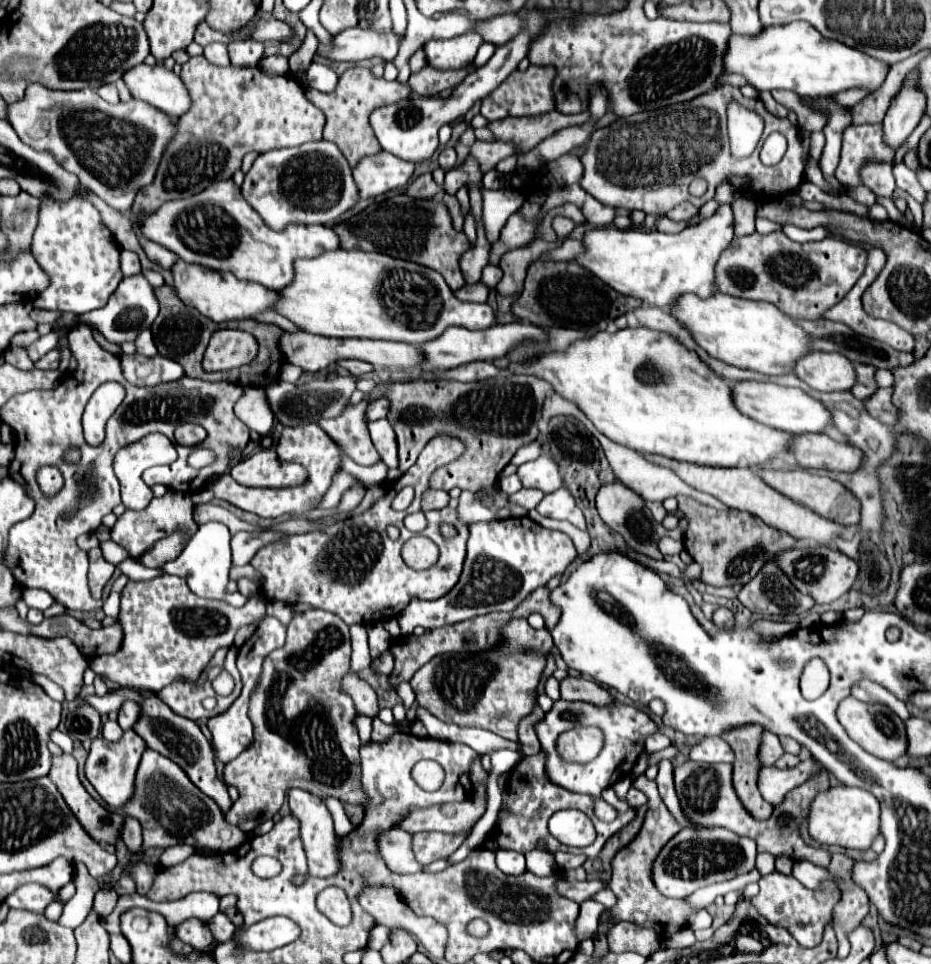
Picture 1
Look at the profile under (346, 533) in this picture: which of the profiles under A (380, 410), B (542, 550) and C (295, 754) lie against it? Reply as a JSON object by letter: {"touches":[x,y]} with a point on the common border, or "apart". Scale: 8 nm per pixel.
{"A":"apart","B":{"touches":[451,588]},"C":{"touches":[333,613]}}

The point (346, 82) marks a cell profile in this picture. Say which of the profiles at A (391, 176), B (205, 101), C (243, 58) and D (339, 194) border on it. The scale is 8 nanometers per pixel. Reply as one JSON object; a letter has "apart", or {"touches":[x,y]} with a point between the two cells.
{"A":{"touches":[367,156]},"B":{"touches":[319,109]},"C":"apart","D":{"touches":[339,151]}}

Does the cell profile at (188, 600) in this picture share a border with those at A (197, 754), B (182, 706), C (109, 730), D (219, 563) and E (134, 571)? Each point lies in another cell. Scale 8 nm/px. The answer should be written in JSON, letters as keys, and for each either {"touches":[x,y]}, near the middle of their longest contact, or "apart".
{"A":{"touches":[147,689]},"B":{"touches":[174,679]},"C":"apart","D":{"touches":[204,597]},"E":{"touches":[145,579]}}

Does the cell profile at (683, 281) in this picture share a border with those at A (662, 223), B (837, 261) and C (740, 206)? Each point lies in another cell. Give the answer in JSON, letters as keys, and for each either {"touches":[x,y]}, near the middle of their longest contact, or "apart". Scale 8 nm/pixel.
{"A":{"touches":[669,232]},"B":{"touches":[715,264]},"C":{"touches":[733,219]}}

